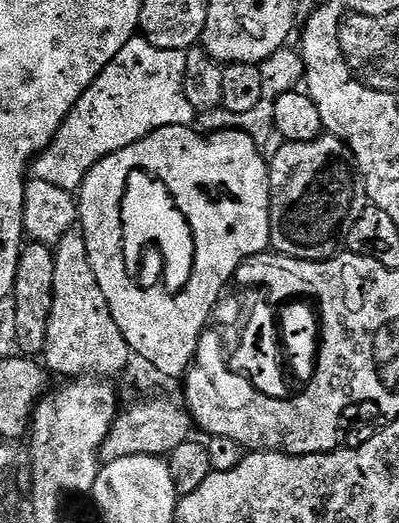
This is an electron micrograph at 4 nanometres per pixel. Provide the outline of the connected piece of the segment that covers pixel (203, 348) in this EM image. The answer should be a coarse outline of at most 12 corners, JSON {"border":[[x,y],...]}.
{"border":[[216,333],[196,344],[192,420],[240,446],[252,438],[260,383],[232,373]]}

